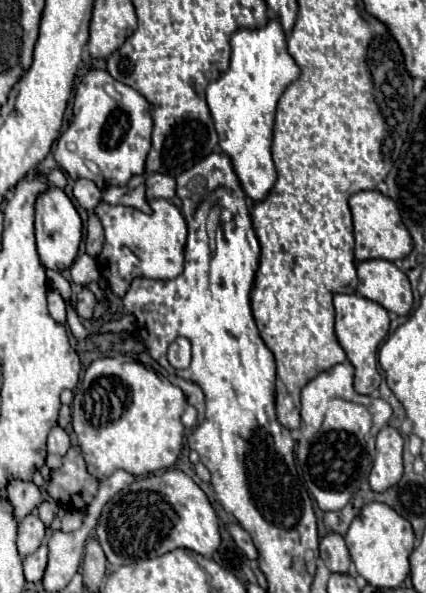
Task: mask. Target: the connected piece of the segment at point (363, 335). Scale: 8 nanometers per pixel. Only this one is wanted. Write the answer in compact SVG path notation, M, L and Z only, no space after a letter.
M335 294L335 332L349 362L355 366L355 390L359 394L371 394L381 384L377 370L377 352L389 334L389 314L381 304L367 300L359 294Z

